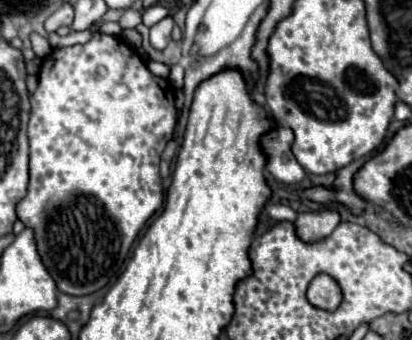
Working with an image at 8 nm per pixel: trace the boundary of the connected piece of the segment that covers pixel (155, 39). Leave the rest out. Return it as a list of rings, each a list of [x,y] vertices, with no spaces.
[[[165,17],[165,21],[159,21],[157,25],[151,27],[149,31],[149,41],[153,49],[165,49],[167,43],[171,41],[171,29],[173,29],[173,19]]]

